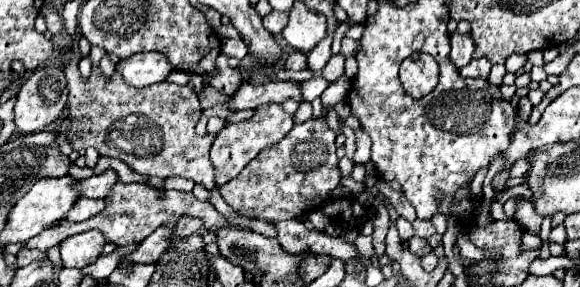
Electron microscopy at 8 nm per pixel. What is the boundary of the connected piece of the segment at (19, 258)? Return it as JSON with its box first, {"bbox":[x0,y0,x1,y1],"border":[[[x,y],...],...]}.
{"bbox":[16,249,46,267],"border":[[[20,249],[20,253],[16,255],[16,267],[28,265],[32,259],[40,259],[40,257],[46,257],[46,255],[42,255],[40,251],[32,251],[32,249]]]}

